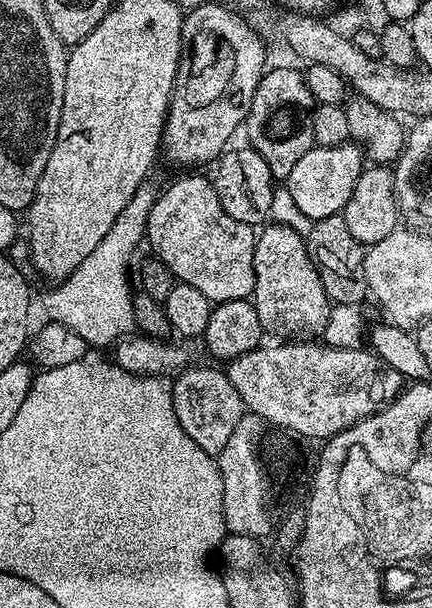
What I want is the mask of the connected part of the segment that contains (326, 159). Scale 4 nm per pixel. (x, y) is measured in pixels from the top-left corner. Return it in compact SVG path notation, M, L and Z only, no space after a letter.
M356 144L339 146L318 146L308 150L306 154L291 168L291 176L287 179L287 187L296 207L304 216L316 220L335 216L344 211L347 200L351 200L351 192L355 188L355 180L359 180L363 169L363 151Z

